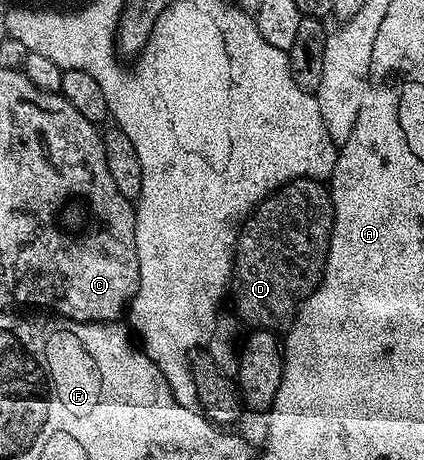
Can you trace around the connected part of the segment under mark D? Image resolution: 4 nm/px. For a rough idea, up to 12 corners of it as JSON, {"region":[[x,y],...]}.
{"region":[[287,181],[243,222],[230,301],[284,331],[324,278],[332,190]]}

